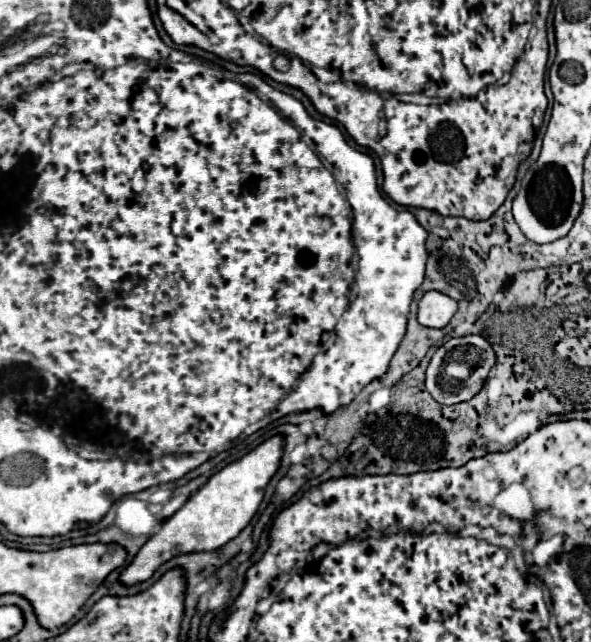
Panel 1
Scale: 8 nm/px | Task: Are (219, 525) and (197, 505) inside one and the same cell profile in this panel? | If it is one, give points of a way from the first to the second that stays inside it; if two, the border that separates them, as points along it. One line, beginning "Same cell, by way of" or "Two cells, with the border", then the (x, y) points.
Same cell, by way of (209, 519)

